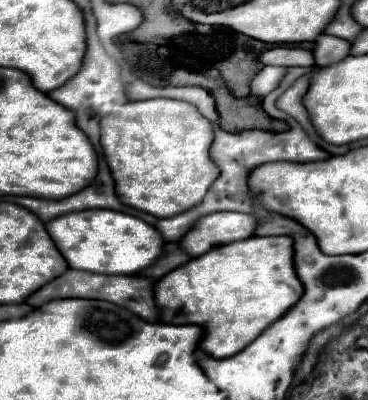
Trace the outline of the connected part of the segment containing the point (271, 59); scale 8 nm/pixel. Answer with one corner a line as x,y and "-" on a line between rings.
277,46
261,52
259,62
265,66
313,66
313,54
305,48

